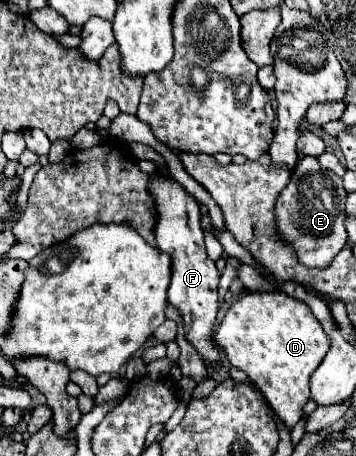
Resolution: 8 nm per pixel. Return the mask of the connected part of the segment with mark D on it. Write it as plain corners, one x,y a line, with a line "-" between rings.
283,291
271,293
245,293
237,303
231,305
227,315
223,317
219,329
213,335
217,347
225,353
227,363
247,373
251,383
265,395
269,407
283,421
285,429
291,431
295,423
301,419
301,409
309,401
309,377
319,367
323,357
329,351
329,337
325,335
321,323
315,319
311,309

